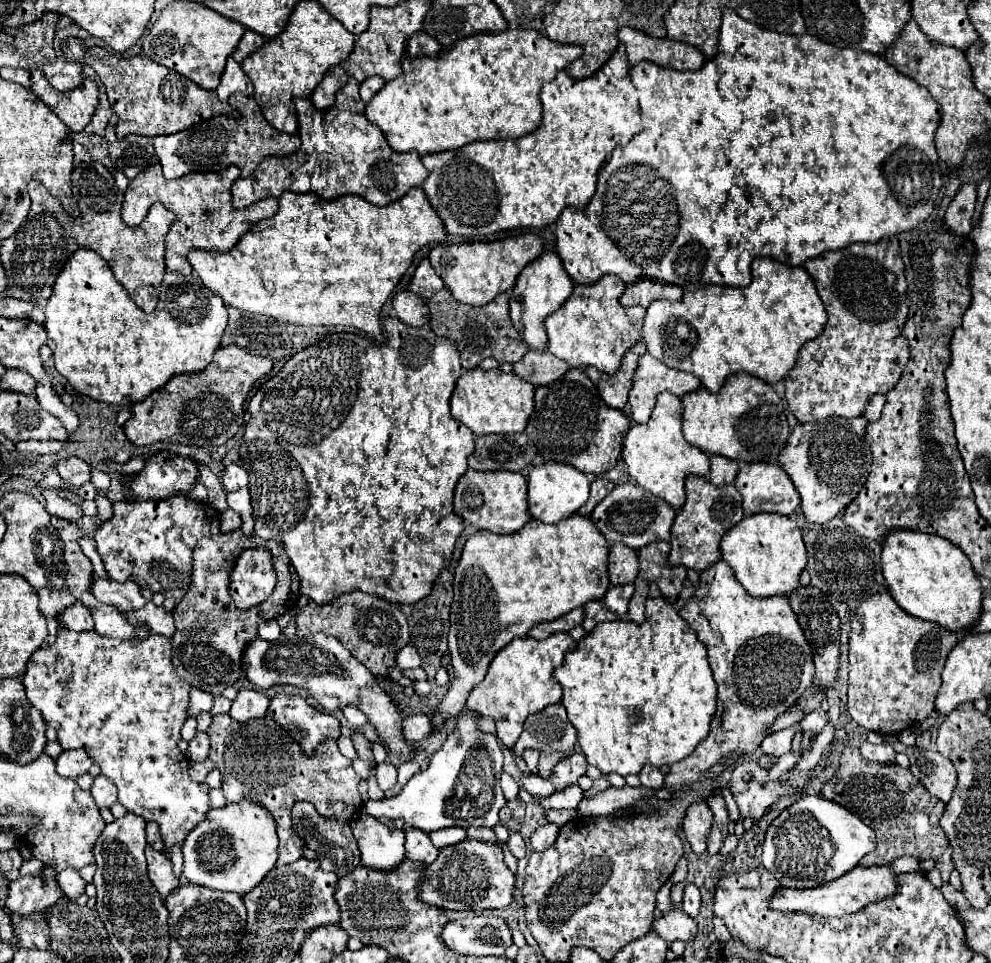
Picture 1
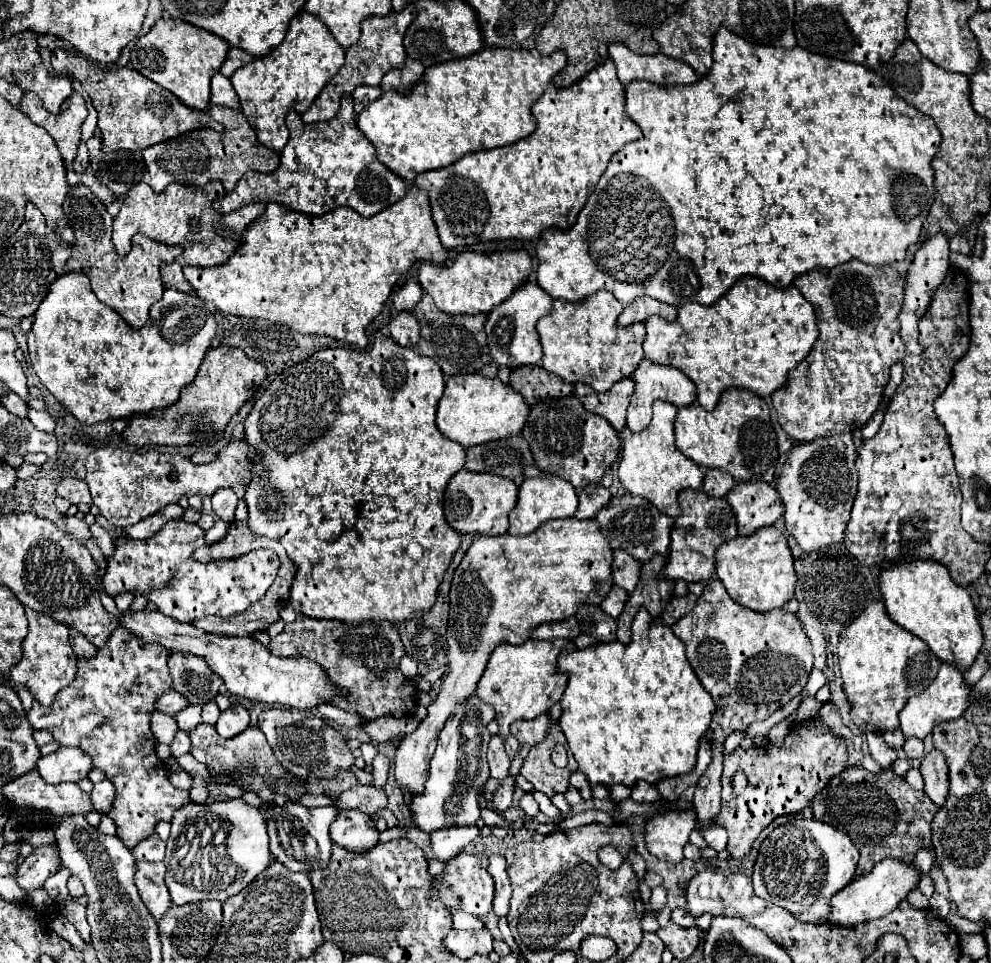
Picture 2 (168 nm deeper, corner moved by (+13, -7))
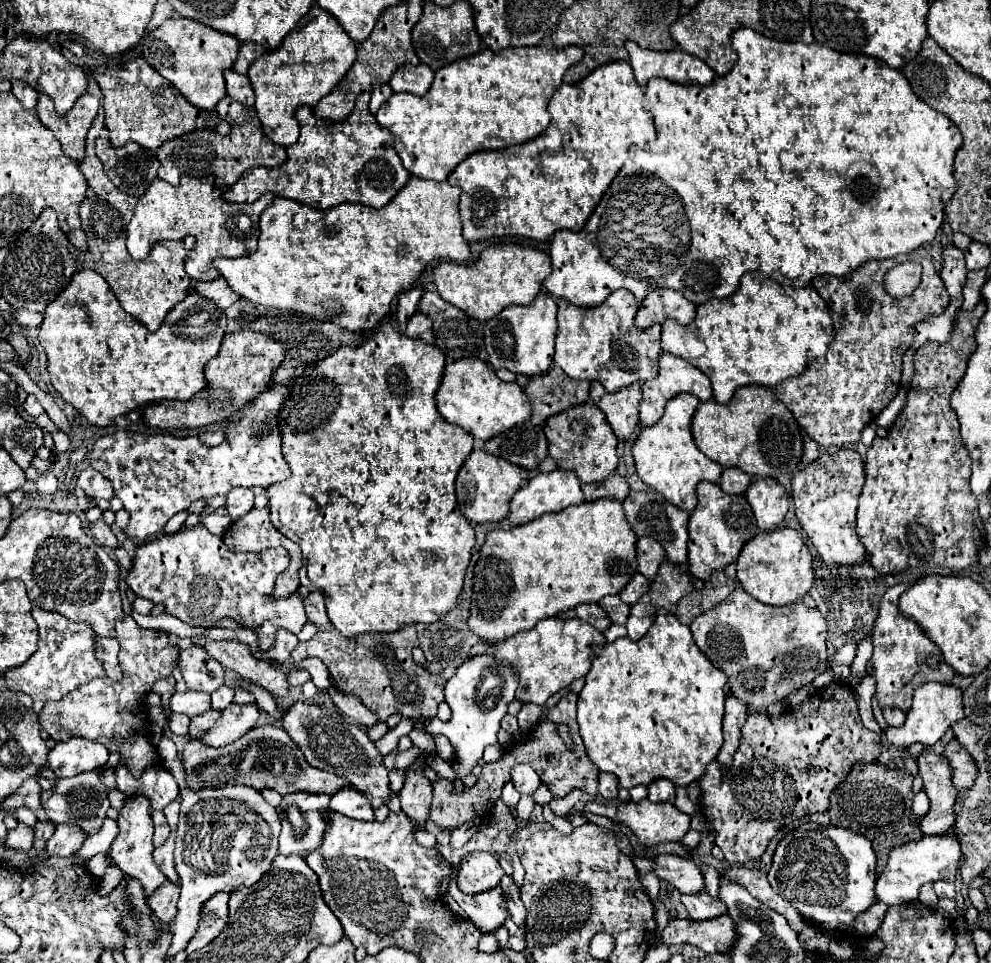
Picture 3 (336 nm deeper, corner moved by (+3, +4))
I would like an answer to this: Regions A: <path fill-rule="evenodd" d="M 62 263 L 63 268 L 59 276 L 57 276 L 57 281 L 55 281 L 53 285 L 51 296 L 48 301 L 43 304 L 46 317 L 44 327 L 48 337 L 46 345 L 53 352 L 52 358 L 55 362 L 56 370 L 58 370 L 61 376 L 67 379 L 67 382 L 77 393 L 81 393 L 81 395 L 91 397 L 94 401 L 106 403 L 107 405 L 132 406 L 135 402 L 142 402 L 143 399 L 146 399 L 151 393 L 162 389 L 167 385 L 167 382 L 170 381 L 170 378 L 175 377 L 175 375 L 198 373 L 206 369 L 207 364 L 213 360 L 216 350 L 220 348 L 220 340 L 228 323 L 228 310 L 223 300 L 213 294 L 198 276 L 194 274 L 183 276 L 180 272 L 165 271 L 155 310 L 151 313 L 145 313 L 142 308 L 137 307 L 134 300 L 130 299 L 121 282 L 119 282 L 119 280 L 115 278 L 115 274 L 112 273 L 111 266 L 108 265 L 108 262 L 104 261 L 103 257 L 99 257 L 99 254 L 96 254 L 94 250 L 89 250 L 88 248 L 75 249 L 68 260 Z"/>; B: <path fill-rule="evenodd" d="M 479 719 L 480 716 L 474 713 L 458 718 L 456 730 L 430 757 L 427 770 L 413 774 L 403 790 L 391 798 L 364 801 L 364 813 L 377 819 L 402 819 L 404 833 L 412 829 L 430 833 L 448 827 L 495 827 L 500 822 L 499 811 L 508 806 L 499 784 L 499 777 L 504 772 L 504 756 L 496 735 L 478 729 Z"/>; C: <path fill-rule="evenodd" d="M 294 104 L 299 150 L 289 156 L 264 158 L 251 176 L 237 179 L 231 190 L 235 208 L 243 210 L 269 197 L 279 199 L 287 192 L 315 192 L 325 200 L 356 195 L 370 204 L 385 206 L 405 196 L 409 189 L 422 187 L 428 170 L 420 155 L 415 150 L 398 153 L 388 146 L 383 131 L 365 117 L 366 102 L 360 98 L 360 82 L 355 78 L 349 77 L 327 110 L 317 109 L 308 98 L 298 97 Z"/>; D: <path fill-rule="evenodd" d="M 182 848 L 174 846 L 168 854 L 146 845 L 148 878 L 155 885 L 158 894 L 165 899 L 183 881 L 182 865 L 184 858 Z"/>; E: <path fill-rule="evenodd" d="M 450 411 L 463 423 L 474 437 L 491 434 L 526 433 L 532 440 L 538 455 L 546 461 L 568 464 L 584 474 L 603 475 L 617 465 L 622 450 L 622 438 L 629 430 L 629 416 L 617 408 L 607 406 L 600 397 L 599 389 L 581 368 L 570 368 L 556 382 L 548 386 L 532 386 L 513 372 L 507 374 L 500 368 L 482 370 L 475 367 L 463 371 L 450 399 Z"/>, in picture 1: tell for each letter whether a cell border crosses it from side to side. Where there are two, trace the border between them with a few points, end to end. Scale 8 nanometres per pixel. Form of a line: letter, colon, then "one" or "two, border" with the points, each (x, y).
A: one
B: one
C: one
D: two, border (167, 855), (172, 862), (173, 873), (181, 880)
E: two, border (536, 387), (533, 393), (533, 409), (528, 417), (524, 432)

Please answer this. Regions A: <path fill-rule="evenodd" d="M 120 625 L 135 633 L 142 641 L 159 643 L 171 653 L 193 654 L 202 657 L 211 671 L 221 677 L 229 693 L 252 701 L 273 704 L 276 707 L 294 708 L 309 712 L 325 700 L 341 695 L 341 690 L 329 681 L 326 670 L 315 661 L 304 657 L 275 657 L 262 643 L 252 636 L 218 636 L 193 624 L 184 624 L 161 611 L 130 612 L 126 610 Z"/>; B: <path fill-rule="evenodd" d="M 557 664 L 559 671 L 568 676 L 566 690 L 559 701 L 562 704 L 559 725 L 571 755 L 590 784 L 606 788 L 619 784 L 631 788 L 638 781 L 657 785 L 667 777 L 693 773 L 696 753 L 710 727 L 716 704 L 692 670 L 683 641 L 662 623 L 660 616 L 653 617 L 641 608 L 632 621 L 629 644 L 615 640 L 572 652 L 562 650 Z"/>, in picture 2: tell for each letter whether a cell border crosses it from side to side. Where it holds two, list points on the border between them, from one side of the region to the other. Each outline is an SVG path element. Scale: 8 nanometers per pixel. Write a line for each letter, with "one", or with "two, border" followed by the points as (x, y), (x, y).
A: one
B: one

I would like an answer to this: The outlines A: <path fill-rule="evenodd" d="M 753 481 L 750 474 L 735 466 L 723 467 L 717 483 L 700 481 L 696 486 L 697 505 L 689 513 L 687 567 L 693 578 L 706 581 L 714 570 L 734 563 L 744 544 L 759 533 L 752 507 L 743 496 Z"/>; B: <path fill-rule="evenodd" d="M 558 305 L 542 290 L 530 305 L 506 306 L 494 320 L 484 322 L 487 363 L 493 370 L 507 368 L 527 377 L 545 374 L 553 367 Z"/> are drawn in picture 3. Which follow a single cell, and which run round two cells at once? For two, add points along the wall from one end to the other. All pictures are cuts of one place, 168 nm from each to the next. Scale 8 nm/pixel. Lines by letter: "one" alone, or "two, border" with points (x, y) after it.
A: two, border (717, 482), (719, 487), (728, 493), (742, 494)
B: one

